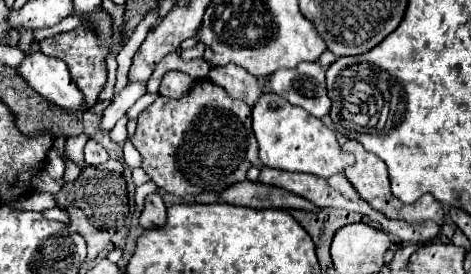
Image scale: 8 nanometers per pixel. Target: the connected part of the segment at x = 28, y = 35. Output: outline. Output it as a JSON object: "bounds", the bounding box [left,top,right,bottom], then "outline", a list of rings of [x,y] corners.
{"bounds":[16,27,34,54],"outline":[[[19,27],[19,29],[16,30],[21,35],[20,42],[18,45],[19,49],[21,49],[21,51],[23,51],[24,54],[30,53],[34,31],[31,29],[23,29],[22,27]]]}

